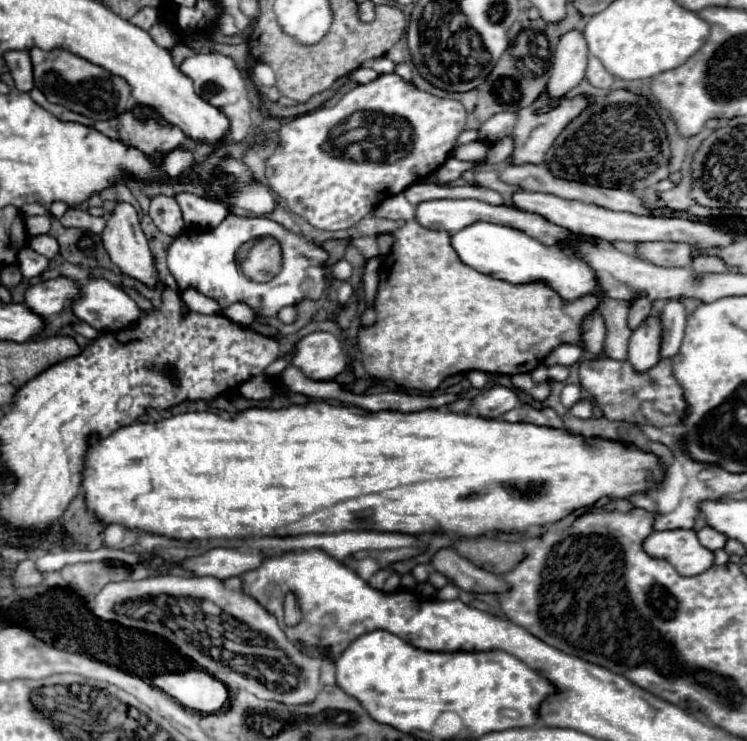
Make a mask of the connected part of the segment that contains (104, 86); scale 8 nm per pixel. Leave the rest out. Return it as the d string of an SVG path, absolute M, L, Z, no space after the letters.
M38 47L30 49L34 65L34 85L46 95L50 103L58 103L74 113L90 117L92 121L108 121L132 107L130 85L106 69L74 55L68 51L42 51Z

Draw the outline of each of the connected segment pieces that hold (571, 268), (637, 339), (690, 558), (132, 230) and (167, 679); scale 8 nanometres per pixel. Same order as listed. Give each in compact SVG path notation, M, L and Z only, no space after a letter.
M474 223L458 233L452 233L452 245L460 259L476 271L512 285L544 283L556 291L564 303L572 303L586 295L598 295L596 275L584 261L562 253L556 245L544 245L522 231L496 223Z
M648 317L636 331L632 331L628 341L628 363L636 371L648 371L660 361L658 341L662 337L658 337L658 333L662 333L658 317Z
M654 531L644 541L650 557L668 561L680 575L700 575L714 563L714 553L700 545L694 531Z
M118 201L118 205L114 207L114 211L110 213L106 227L102 231L102 243L112 259L112 263L116 263L120 267L120 271L124 275L130 275L142 283L146 283L148 287L158 285L158 271L154 267L154 257L148 249L148 239L144 237L142 229L140 229L140 221L138 221L138 213L130 203Z
M192 669L186 673L156 675L152 679L152 685L168 693L182 707L200 713L218 713L230 701L228 687L200 669Z

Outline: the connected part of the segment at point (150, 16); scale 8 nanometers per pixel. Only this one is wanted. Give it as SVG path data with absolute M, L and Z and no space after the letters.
M144 7L144 9L140 9L140 11L130 19L130 23L138 25L138 27L144 29L144 31L148 31L156 21L158 21L158 11L152 9L152 7Z

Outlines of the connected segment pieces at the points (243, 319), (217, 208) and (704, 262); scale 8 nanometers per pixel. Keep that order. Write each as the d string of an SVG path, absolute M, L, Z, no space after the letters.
M234 303L224 311L226 317L230 317L234 323L240 325L250 325L254 321L254 311L246 303Z
M192 193L176 195L176 201L184 213L186 225L202 225L202 227L218 227L230 213L230 209L216 201L206 201L206 197L198 197Z
M710 255L698 257L694 261L694 269L698 273L726 273L728 271L728 267L718 257L710 257Z

